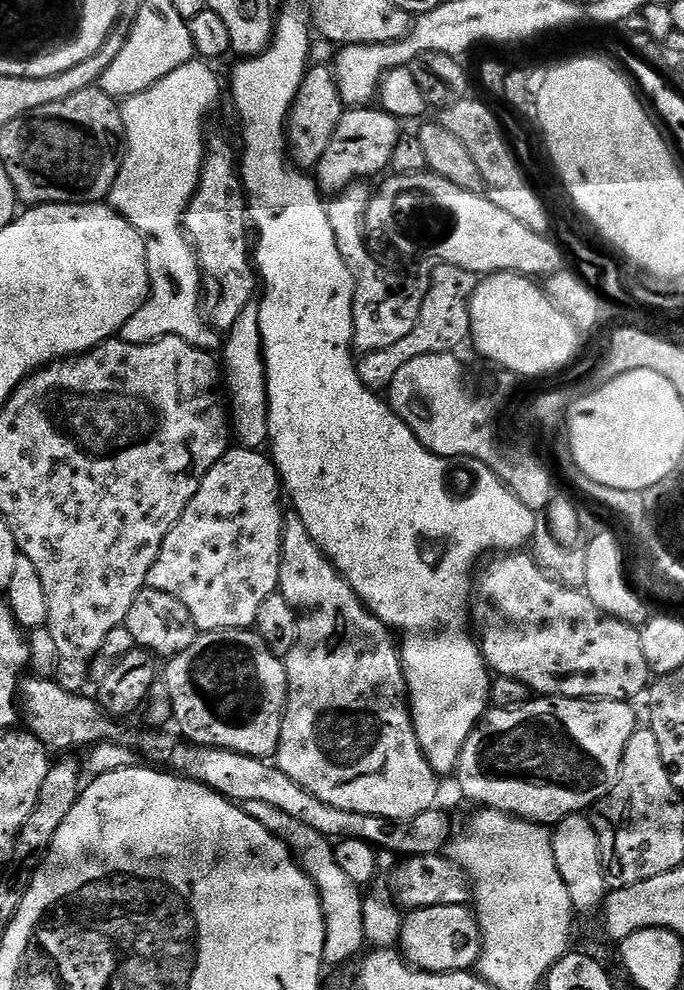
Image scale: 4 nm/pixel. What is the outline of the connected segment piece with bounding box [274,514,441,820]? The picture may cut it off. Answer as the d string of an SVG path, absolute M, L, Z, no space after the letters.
M292 514L285 519L282 534L282 562L280 563L279 592L286 602L296 611L298 618L298 642L294 642L294 650L286 658L288 670L288 701L284 707L284 721L280 731L280 749L276 751L274 760L298 786L310 790L314 798L322 798L330 806L338 806L338 810L350 810L354 814L370 814L387 820L409 820L423 812L431 812L437 807L436 799L440 796L440 784L436 771L426 762L426 754L422 754L422 746L418 742L418 734L414 730L412 710L408 699L408 683L404 677L404 663L400 661L400 650L393 629L387 628L378 617L354 594L354 590L344 580L342 573L324 556L324 551L310 538L310 530L300 517Z

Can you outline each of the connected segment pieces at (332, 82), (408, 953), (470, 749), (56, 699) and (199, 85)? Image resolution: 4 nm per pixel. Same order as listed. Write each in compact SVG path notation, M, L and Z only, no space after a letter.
M313 63L302 78L302 86L298 86L298 94L294 98L292 108L288 112L288 143L290 156L301 169L315 169L316 163L326 154L326 146L334 138L334 130L338 130L338 122L346 110L340 97L340 87L336 81L335 71L324 64Z
M430 906L409 911L400 925L399 951L412 967L423 972L466 972L480 958L480 924L471 907Z
M545 696L529 699L528 703L517 708L492 708L485 712L483 720L472 731L470 738L466 738L466 746L460 751L460 757L456 763L454 780L460 783L465 798L473 800L476 806L483 806L494 812L507 812L509 816L531 820L533 824L555 826L567 816L587 813L607 794L608 789L612 788L616 784L616 779L620 777L622 754L626 754L626 744L630 742L630 738L638 727L636 712L631 708L632 706L626 700L593 700L591 698L575 700L569 696Z
M40 676L34 677L33 680L25 679L20 689L18 700L22 705L23 715L24 712L28 715L27 731L33 732L50 750L56 751L57 748L60 754L67 753L64 752L67 748L81 748L81 750L84 750L91 745L102 744L117 735L115 733L117 721L109 716L93 697L91 700L88 694L62 690L62 686L57 684L55 679L48 678L48 680L43 680Z
M199 58L185 60L145 92L127 97L120 109L126 147L110 204L144 236L150 285L147 302L118 333L119 339L131 344L146 344L161 336L177 336L205 350L219 349L222 344L221 333L209 327L202 315L200 263L183 225L184 211L204 168L204 119L220 96L220 80L212 68Z

